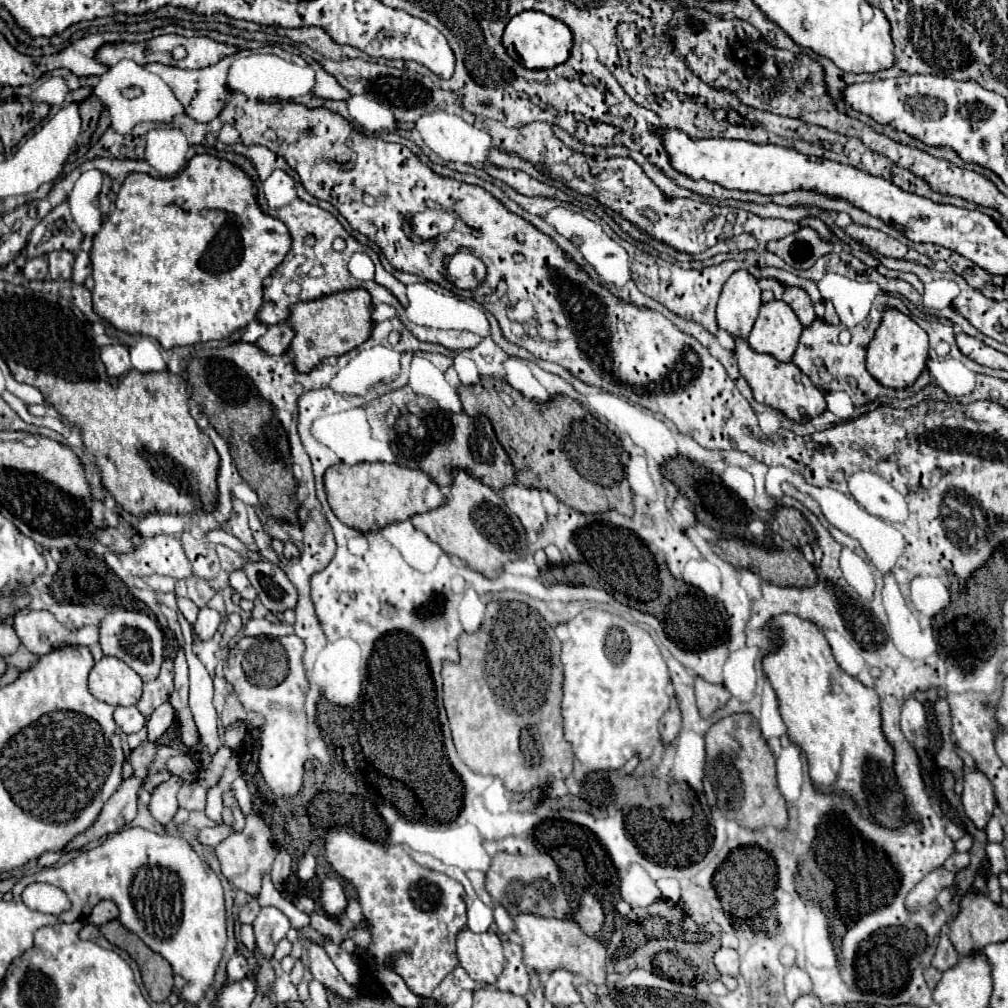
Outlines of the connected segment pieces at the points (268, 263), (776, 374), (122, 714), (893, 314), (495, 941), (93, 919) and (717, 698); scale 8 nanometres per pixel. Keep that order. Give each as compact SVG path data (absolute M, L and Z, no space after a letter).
M195 155L187 167L175 175L175 177L151 177L147 173L131 173L123 181L115 207L109 213L107 221L101 225L97 237L93 237L93 247L91 247L91 265L93 265L93 309L97 315L103 317L109 325L125 331L125 333L141 333L155 337L163 349L171 349L175 345L195 345L199 341L213 341L213 339L225 339L233 331L245 327L257 313L263 301L263 279L271 275L271 271L283 263L285 255L291 249L291 235L285 223L277 217L267 215L259 203L257 203L257 185L255 181L235 163L227 159L219 159L215 155Z
M735 337L735 351L733 353L735 353L741 375L745 377L745 381L753 389L753 397L759 403L765 403L773 409L779 409L791 419L811 419L811 417L825 411L827 405L825 405L823 393L809 381L809 377L805 377L805 373L801 373L801 369L797 369L797 365L793 365L793 361L781 363L773 355L757 353L749 347L747 339L743 339L743 337Z
M117 706L115 707L115 721L121 731L136 733L144 727L145 717L137 711L136 706Z
M887 309L867 345L867 371L885 387L903 389L915 383L927 363L927 333L899 309Z
M461 931L457 935L457 957L467 975L475 981L495 983L503 971L503 947L499 935L493 931Z
M101 901L101 903L97 903L97 905L93 907L93 911L91 911L91 915L87 917L87 921L93 923L93 925L101 925L101 923L111 921L111 919L117 919L117 917L119 917L117 905L115 905L113 901Z
M695 677L695 697L697 697L697 705L703 717L709 717L715 709L723 707L727 703L727 699L731 697L729 689L725 685L717 685L717 683L709 683L703 677Z

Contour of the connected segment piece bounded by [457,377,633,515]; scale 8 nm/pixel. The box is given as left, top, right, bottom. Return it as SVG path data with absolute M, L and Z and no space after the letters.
M483 377L477 385L461 385L457 391L465 413L471 417L487 415L493 423L497 439L515 467L517 481L535 489L547 489L581 513L617 509L633 515L631 487L625 477L629 455L615 433L603 427L579 401L561 395L561 399L553 397L537 403L523 397L507 381L491 377Z

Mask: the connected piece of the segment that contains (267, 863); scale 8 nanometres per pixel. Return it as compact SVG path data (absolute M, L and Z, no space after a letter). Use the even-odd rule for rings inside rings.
M251 815L249 821L247 821L247 825L245 825L245 829L241 833L233 833L225 841L221 841L215 847L215 853L219 857L221 871L223 871L225 879L231 881L237 889L241 889L245 893L251 893L251 895L257 895L261 891L261 879L263 879L263 875L273 865L277 847L273 843L271 829L257 815Z

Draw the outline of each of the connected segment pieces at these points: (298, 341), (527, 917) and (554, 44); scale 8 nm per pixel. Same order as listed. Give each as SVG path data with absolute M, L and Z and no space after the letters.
M347 289L313 301L295 303L289 315L289 321L295 329L289 353L293 353L297 369L309 373L323 357L339 357L365 343L373 331L371 313L371 295L367 289Z
M519 913L513 917L515 923L515 933L521 937L521 947L523 947L523 963L527 969L549 973L553 969L565 967L573 973L585 975L589 981L595 985L605 983L607 971L605 971L605 947L593 939L585 937L577 925L573 925L571 919L549 919L541 917L535 913Z
M523 11L515 15L503 33L503 45L507 47L507 53L513 57L513 47L517 53L517 61L521 61L529 69L549 69L555 65L561 65L569 59L571 47L573 47L573 33L571 29L551 15L545 15L541 11Z

